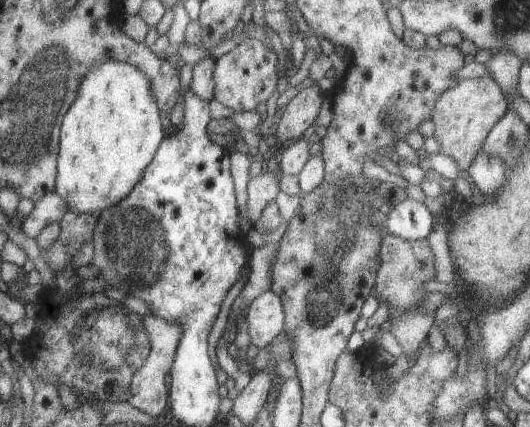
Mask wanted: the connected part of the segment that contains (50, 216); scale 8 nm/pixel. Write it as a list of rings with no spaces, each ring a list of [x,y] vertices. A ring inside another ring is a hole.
[[[53,191],[35,201],[33,211],[27,215],[20,229],[26,238],[35,238],[48,224],[60,222],[69,205],[66,201]]]

